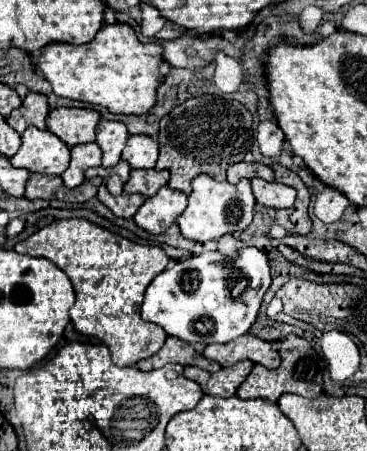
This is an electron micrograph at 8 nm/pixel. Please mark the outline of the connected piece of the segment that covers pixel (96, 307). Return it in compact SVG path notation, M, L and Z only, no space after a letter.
M60 219L16 243L18 253L46 257L56 263L72 281L76 303L69 310L74 330L100 339L120 367L128 367L154 355L166 341L166 331L140 317L140 305L146 287L166 269L168 255L162 247L140 245L94 225L88 219Z

